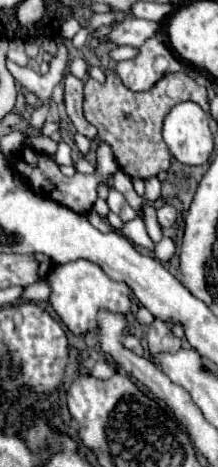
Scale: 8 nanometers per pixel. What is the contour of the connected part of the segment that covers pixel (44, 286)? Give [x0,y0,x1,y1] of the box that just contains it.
[23,279,51,303]

